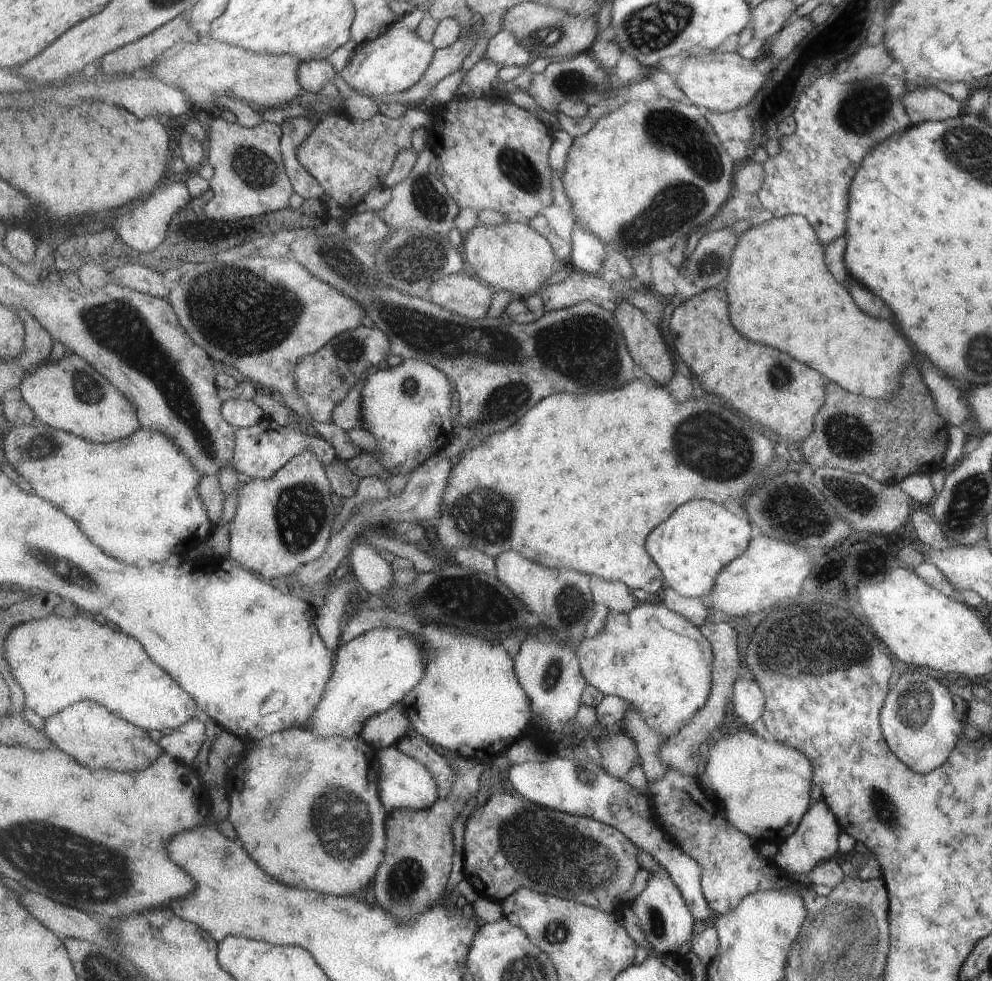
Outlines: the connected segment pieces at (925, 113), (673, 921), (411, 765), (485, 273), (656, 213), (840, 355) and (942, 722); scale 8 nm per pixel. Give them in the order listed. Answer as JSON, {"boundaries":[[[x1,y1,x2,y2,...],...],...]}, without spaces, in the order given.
{"boundaries":[[[915,89,900,98,900,105,913,125,942,121,959,115,965,102,957,102,938,89]],[[665,868,651,876,646,888,633,900,631,907,639,918,639,924,647,940,653,945,653,950,657,954,676,954,677,957,681,957,692,952,693,924,696,918,681,894,680,888]],[[396,746,378,750,380,764,380,797,385,808,392,812,399,809,425,810,439,799,439,788,432,772,424,764,401,752]],[[517,221,488,228,474,228,462,243,463,256,470,271,493,287,526,299,543,290,543,282,558,268,551,243,528,224]],[[661,98,661,100,655,100,651,104,631,102,631,104,625,104,625,106,623,105,605,117,600,116,597,118,591,132,574,139,572,149,569,150,562,180,566,195,572,204,571,214,575,222,600,237,606,244,607,250,615,249,616,251,621,251,631,261,637,255,645,253,651,258,657,253,669,254,679,240,687,240,699,224,711,219,715,212,718,211,717,208,729,198,731,182,733,182,731,180,731,170,733,170,735,165,731,164,727,154,723,152,720,140,715,138,713,130,703,120,703,116,699,114,697,106,685,106,685,104,677,104,677,102,669,102,667,98]],[[787,215,784,217,769,219,764,223,753,224,746,231,743,231,739,236,739,243,736,244,733,256,733,272,729,272,729,304,733,304,733,324,737,324,737,332,741,332,741,336,749,336,749,340,753,340,755,344,765,344,771,346,779,352,785,352,787,356,791,356,793,360,803,362,805,366,817,370,821,376,825,376,827,380,839,384,843,390,849,391,854,395,863,395,870,399,882,399,887,395,892,395,899,391,898,386,900,381,898,376,901,371,904,371,904,366,910,363,911,352,909,346,905,344,905,340,893,330,893,326,885,320,877,320,877,318,869,318,863,312,859,312,859,308,853,304,851,296,845,292,845,288,839,288,839,284,835,284,835,280,829,276,829,272,825,270,823,264,824,246,818,241,816,232,811,228,808,220,805,220,801,215]],[[917,668,912,669,915,672,903,673,887,692,879,712,879,726,883,740,897,760,917,774,927,774,947,760,956,742,962,738,967,703,933,678,917,672]]]}

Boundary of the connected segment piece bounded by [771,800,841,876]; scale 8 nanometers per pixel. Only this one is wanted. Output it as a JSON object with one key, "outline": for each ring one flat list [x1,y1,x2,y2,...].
{"outline":[[822,801,811,803,799,824,785,840,777,844,777,852,771,861,783,871,785,875,806,875,816,864,838,856,837,836,841,832,839,825,828,806]]}

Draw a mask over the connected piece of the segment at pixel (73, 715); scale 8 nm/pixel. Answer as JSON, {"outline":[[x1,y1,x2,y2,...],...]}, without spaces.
{"outline":[[79,702,64,708,45,720,43,730,55,747,94,771,109,768,121,772,141,772,155,764,164,753,160,743,149,738,148,731,129,724,124,718,119,718,119,715,95,702]]}

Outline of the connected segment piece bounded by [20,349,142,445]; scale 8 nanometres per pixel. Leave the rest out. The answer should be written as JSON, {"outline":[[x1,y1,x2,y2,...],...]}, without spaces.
{"outline":[[68,349,57,363,48,360,27,375,20,392,43,424,73,432,86,441,102,445,113,443,129,438,142,428,135,405,115,386,111,386,89,361]]}

